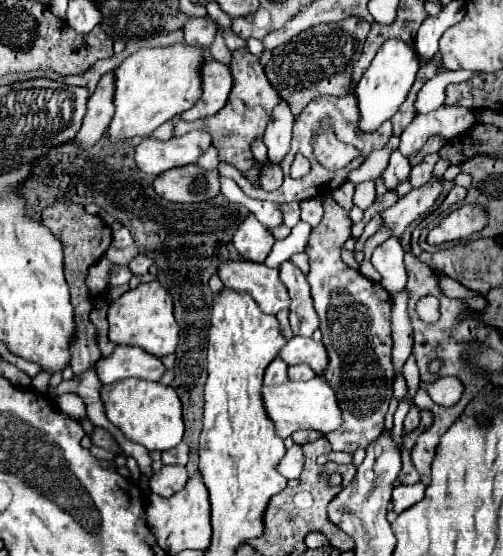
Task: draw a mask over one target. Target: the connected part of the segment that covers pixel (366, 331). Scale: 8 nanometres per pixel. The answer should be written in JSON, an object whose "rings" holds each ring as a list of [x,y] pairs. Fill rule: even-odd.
{"rings":[[[331,196],[323,198],[325,216],[311,230],[307,244],[309,256],[309,286],[315,302],[315,310],[321,320],[323,346],[327,348],[327,370],[321,378],[339,396],[339,408],[343,422],[339,430],[325,434],[333,450],[355,452],[357,448],[367,448],[379,432],[383,432],[385,412],[393,396],[393,364],[391,364],[391,296],[377,284],[363,278],[357,270],[349,268],[341,256],[343,242],[351,236],[351,220],[341,206],[335,204]]]}

